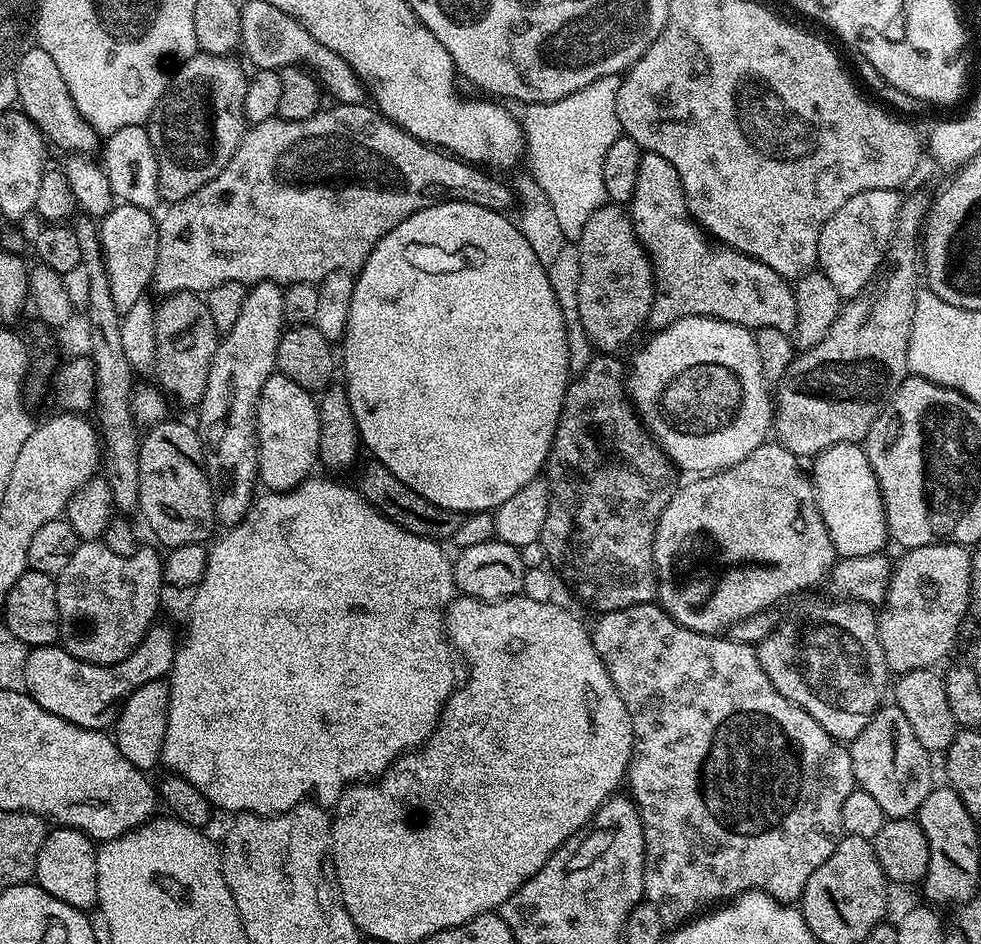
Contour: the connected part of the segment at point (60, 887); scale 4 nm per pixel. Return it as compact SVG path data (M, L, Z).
M56 826L45 835L44 845L38 854L35 883L43 892L81 910L88 910L97 903L96 898L96 849L92 837L76 828Z

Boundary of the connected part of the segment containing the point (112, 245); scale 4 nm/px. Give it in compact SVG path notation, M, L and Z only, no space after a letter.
M120 202L99 221L100 245L110 278L110 294L118 310L130 308L134 302L144 298L147 288L152 284L152 276L156 273L160 229L157 221L152 221L152 215L147 208Z

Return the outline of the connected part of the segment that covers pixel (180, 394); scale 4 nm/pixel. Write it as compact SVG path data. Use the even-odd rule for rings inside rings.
M170 292L161 300L164 301L155 305L157 348L154 368L160 371L159 387L169 397L176 396L180 404L199 405L218 343L208 301L194 292Z

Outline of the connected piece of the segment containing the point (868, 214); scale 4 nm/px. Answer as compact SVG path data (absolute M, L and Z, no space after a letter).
M894 188L866 190L854 194L854 198L850 198L850 202L846 202L846 206L842 206L842 210L833 214L820 228L816 247L818 268L830 280L830 286L838 290L841 298L856 296L868 283L873 283L892 241L896 221L900 218L900 194Z

